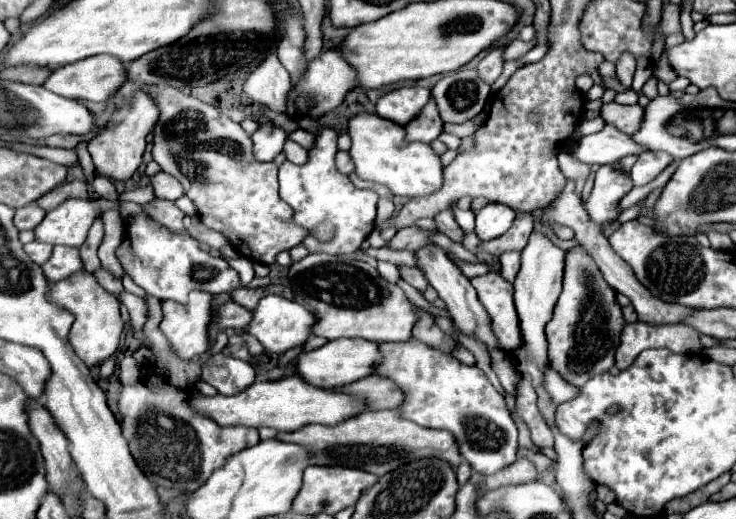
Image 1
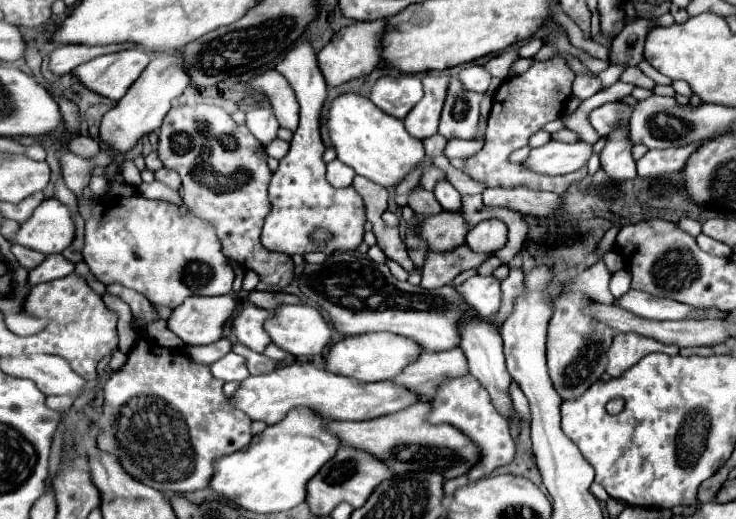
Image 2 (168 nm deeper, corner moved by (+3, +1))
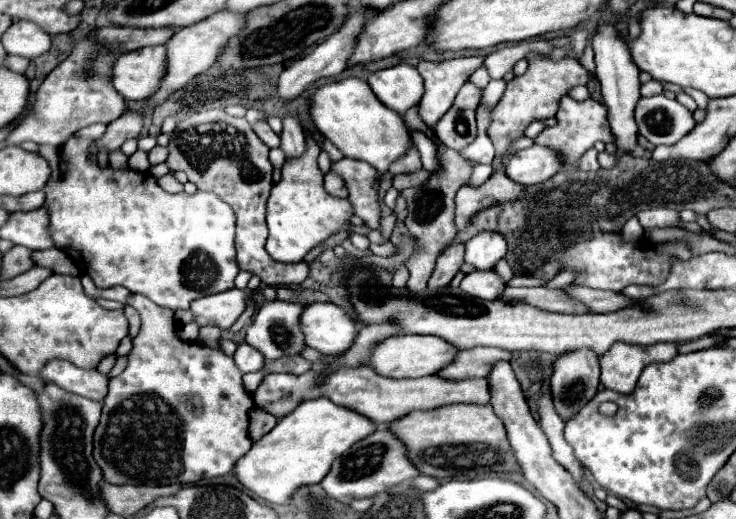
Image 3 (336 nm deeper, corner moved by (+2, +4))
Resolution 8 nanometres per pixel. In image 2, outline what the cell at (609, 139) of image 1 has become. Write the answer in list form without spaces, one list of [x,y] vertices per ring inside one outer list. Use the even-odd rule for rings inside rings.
[[[549,141],[543,147],[531,149],[529,157],[523,165],[539,175],[565,175],[581,169],[593,153],[593,145],[579,141],[579,143],[563,143]]]

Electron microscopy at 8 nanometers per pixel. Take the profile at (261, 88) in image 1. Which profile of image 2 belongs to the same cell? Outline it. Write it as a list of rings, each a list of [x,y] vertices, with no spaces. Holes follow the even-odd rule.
[[[265,71],[257,75],[249,87],[253,91],[261,91],[269,97],[271,107],[275,109],[279,127],[295,131],[299,125],[299,103],[295,93],[291,93],[291,85],[279,71]]]

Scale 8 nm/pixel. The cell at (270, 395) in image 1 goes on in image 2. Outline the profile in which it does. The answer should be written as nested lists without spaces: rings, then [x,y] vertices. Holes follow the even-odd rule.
[[[293,363],[293,365],[279,367],[269,375],[247,377],[241,389],[233,397],[233,403],[237,409],[247,413],[253,421],[265,421],[267,425],[279,423],[279,419],[285,419],[285,415],[299,405],[319,411],[321,415],[327,415],[327,419],[365,421],[365,419],[377,419],[387,413],[401,411],[417,401],[429,401],[429,399],[423,399],[419,393],[411,389],[403,389],[393,381],[363,383],[359,379],[333,375],[331,371],[327,371],[325,367],[317,367],[315,363]]]

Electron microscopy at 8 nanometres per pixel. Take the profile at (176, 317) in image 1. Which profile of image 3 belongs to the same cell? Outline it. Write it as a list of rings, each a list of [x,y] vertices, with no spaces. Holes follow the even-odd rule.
[[[232,288],[228,292],[222,292],[220,296],[204,296],[200,300],[194,300],[190,304],[194,322],[204,328],[204,326],[216,326],[220,330],[228,330],[238,316],[246,308],[246,294],[244,290]]]

